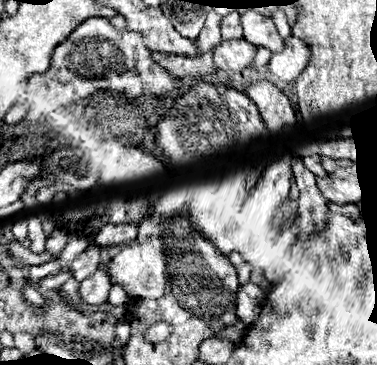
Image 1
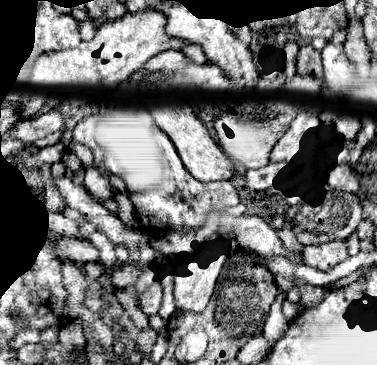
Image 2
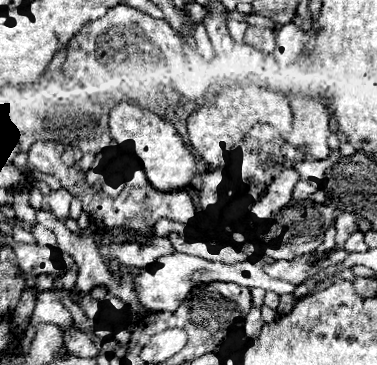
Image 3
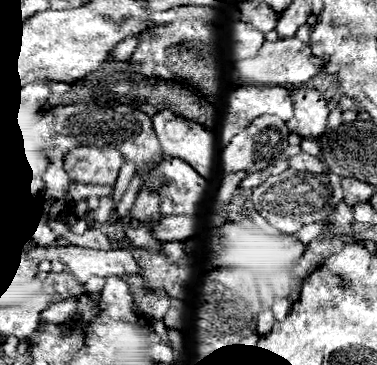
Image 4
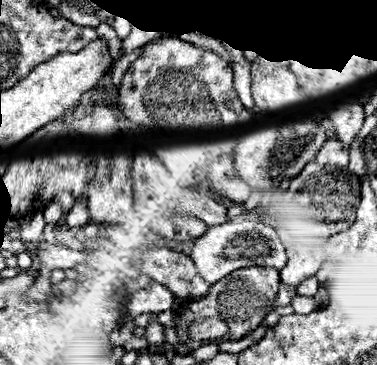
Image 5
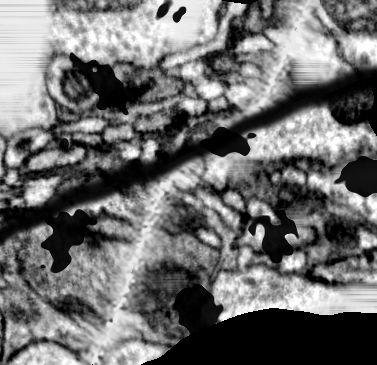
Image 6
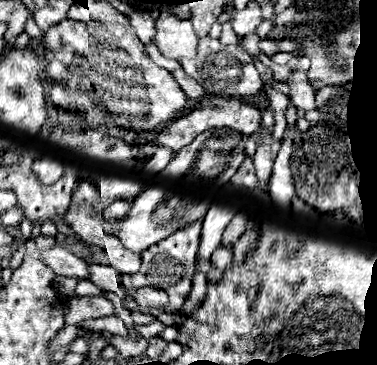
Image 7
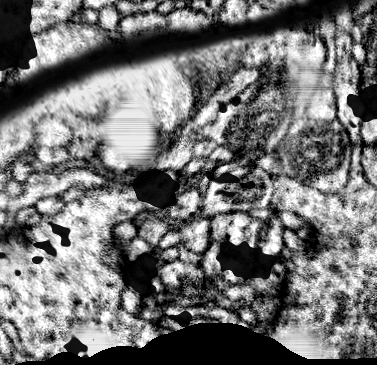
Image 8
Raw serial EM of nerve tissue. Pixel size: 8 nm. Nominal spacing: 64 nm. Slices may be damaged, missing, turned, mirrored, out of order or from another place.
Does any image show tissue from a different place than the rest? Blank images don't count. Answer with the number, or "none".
6

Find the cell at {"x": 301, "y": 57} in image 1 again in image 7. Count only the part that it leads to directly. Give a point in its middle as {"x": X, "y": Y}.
{"x": 226, "y": 72}

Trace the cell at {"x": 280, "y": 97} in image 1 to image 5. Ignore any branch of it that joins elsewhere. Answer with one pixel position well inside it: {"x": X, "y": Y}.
{"x": 348, "y": 117}

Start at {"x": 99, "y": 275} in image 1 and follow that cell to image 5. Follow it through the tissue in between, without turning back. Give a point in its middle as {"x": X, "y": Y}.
{"x": 156, "y": 299}

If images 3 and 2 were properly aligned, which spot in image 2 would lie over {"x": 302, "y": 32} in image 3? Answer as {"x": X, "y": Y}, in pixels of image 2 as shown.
{"x": 344, "y": 50}

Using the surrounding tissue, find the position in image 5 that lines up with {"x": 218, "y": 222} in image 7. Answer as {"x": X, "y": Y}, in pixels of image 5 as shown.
{"x": 292, "y": 281}

